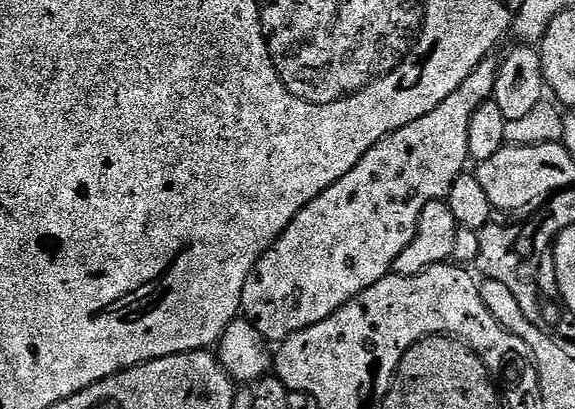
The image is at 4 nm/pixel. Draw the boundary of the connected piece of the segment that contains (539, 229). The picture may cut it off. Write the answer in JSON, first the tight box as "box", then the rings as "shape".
{"box":[476,215,554,324],"shape":[[[550,215],[533,216],[534,224],[531,227],[501,227],[497,221],[491,221],[478,232],[480,237],[480,253],[476,260],[477,266],[482,266],[483,276],[492,281],[500,281],[516,297],[516,305],[520,305],[520,313],[530,323],[541,324],[542,307],[538,304],[538,270],[542,264],[544,252],[542,246],[549,244],[552,239],[550,227],[554,219]]]}

